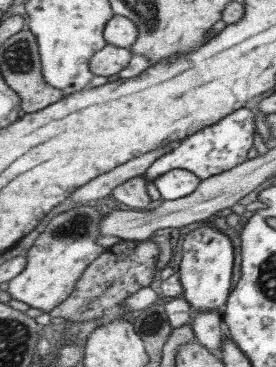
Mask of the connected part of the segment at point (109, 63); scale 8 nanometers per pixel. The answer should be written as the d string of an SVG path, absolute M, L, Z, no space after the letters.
M106 43L90 57L88 68L94 76L109 77L122 70L131 56L132 52L128 48Z

